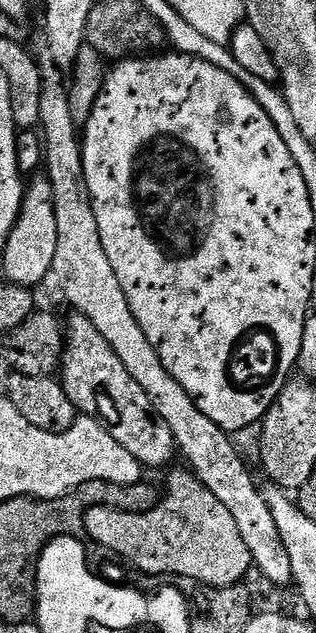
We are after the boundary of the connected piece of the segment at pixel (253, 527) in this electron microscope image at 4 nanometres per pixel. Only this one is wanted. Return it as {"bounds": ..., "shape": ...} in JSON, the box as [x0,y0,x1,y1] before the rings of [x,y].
{"bounds":[37,50,292,584],"shape":[[[48,50],[37,53],[38,70],[42,79],[40,94],[40,132],[46,135],[46,172],[56,206],[56,262],[52,273],[58,279],[58,288],[66,295],[68,303],[74,307],[77,315],[88,318],[96,330],[104,337],[104,342],[116,350],[116,358],[124,362],[128,374],[140,385],[140,390],[148,394],[148,402],[152,402],[154,412],[168,422],[168,430],[172,430],[177,451],[186,455],[189,471],[193,472],[220,502],[232,514],[236,526],[240,529],[240,538],[244,538],[244,546],[248,546],[248,554],[253,567],[258,568],[274,584],[290,584],[292,574],[292,558],[288,558],[288,550],[280,538],[280,530],[276,530],[276,518],[272,518],[272,510],[268,510],[268,502],[264,502],[262,488],[254,481],[252,473],[246,469],[240,453],[234,449],[231,437],[204,414],[196,406],[196,402],[164,370],[164,362],[160,362],[160,354],[152,350],[152,342],[144,338],[144,330],[140,330],[140,322],[136,322],[136,314],[128,306],[128,298],[124,298],[124,290],[112,270],[112,262],[108,262],[108,254],[104,254],[104,242],[100,242],[100,226],[96,226],[96,214],[92,210],[92,198],[88,194],[88,186],[84,178],[84,162],[82,161],[82,145],[80,132],[72,118],[70,90],[63,69],[56,66],[52,54]]]}

